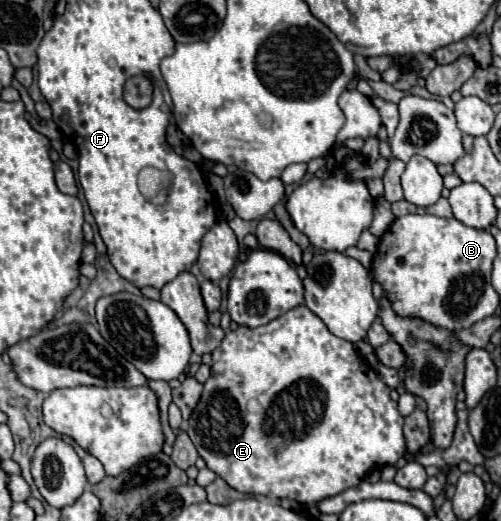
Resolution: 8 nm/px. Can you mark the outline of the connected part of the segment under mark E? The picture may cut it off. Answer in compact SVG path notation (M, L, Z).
M297 306L265 326L259 328L239 326L237 330L225 334L221 346L215 348L211 354L211 376L203 384L203 394L197 408L191 414L187 434L193 440L199 456L207 462L207 468L213 470L217 476L221 476L231 488L243 494L265 496L273 502L281 498L289 498L299 504L319 504L325 498L337 496L347 488L357 486L371 470L379 470L383 466L395 464L405 454L405 440L401 428L403 428L403 416L397 412L397 402L389 398L389 386L375 374L369 362L355 352L351 342L333 336L329 328L323 324L323 320L317 318L307 306Z

